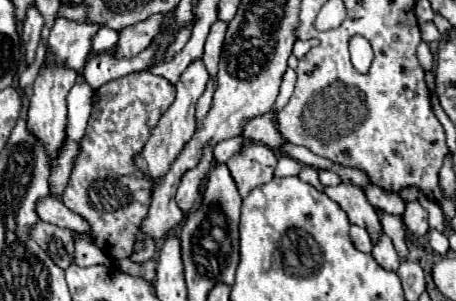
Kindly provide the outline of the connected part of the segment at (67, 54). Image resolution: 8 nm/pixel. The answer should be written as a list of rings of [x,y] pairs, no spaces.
[[[57,17],[47,39],[49,53],[53,53],[53,63],[59,61],[59,65],[75,71],[83,69],[91,53],[91,35],[95,35],[97,29],[99,25],[83,25]]]

